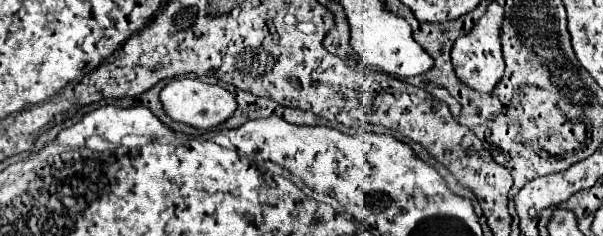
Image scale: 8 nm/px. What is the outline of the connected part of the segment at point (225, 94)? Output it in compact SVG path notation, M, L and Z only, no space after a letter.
M190 77L170 81L162 89L160 101L162 101L164 111L174 121L180 121L180 123L186 123L186 125L192 125L192 127L200 127L200 129L208 129L208 127L216 127L216 125L224 123L238 109L234 95L230 91L226 91L224 87L202 83L202 81L190 79Z

